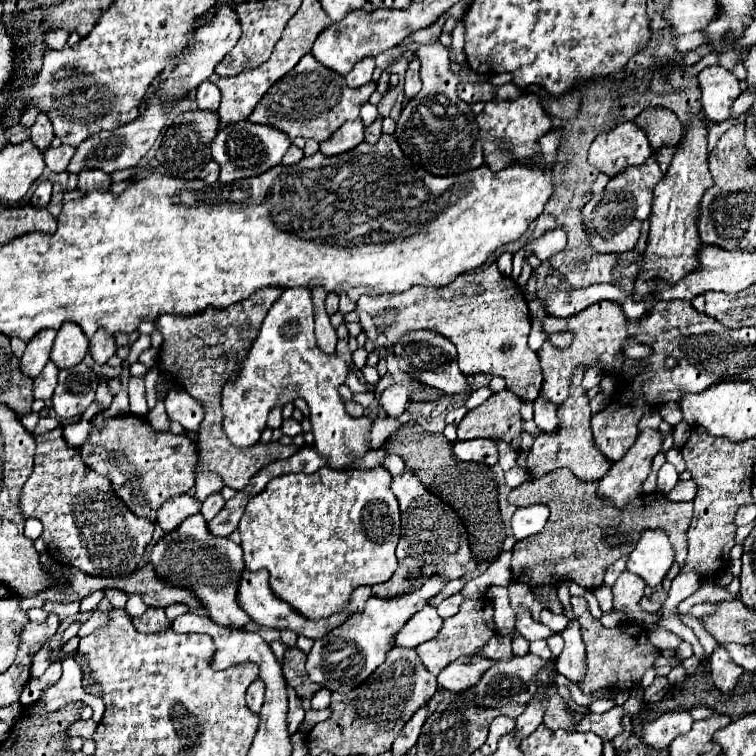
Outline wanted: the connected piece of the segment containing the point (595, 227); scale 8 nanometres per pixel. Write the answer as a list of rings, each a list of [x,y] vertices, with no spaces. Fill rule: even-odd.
[[[651,156],[645,164],[627,168],[619,176],[613,176],[607,188],[601,194],[595,194],[587,206],[581,210],[585,230],[591,236],[591,246],[601,254],[623,254],[633,250],[641,232],[643,220],[651,214],[653,202],[653,188],[663,178],[663,172],[657,168],[655,156]]]

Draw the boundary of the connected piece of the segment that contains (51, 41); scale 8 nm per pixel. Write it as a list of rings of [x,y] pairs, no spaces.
[[[51,30],[49,34],[45,34],[45,46],[53,48],[53,50],[59,50],[65,46],[69,34],[65,30]]]

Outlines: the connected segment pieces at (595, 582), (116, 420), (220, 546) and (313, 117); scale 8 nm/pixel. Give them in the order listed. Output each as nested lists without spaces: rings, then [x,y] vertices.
[[[559,468],[541,478],[529,478],[511,490],[511,504],[523,506],[541,502],[551,510],[545,530],[541,530],[537,536],[519,540],[513,546],[511,578],[515,582],[525,582],[533,588],[539,584],[559,584],[563,580],[571,580],[583,588],[597,588],[603,584],[605,568],[617,558],[627,556],[635,548],[645,528],[663,530],[675,548],[677,564],[685,566],[687,528],[693,516],[693,502],[675,504],[665,500],[661,492],[653,492],[641,494],[637,500],[633,500],[633,504],[625,504],[625,508],[613,508],[595,494],[595,486],[597,482],[577,480],[569,468]]]
[[[113,416],[111,420],[107,420],[107,426],[103,430],[93,428],[89,440],[85,446],[79,448],[81,456],[85,460],[85,464],[95,470],[101,476],[107,476],[113,484],[115,494],[137,514],[137,516],[145,516],[155,520],[155,514],[159,510],[159,506],[173,498],[173,496],[181,496],[187,494],[193,486],[195,486],[195,466],[197,466],[197,446],[191,438],[187,436],[177,436],[171,432],[155,432],[153,426],[139,416]]]
[[[201,514],[189,516],[175,532],[163,536],[151,552],[151,564],[161,580],[193,590],[213,622],[231,628],[243,628],[251,622],[251,616],[237,602],[239,576],[245,568],[243,550],[229,538],[211,536]]]
[[[305,54],[289,74],[285,74],[269,88],[269,92],[259,100],[247,120],[253,124],[269,124],[271,128],[285,132],[289,140],[301,136],[305,140],[313,138],[317,142],[323,142],[337,128],[341,128],[343,122],[359,118],[359,108],[369,102],[369,96],[373,92],[373,82],[361,88],[349,88],[343,76],[319,64],[311,54]]]

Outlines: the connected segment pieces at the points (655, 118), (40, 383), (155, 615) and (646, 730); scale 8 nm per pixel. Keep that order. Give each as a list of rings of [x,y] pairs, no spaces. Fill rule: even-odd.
[[[665,108],[643,110],[635,118],[635,124],[647,134],[653,150],[661,146],[677,146],[685,132],[679,118],[671,110],[665,110]]]
[[[49,360],[47,366],[43,368],[41,376],[35,378],[35,384],[33,384],[33,394],[35,398],[41,398],[41,400],[49,400],[53,396],[53,390],[57,386],[57,374],[59,374],[59,368]]]
[[[147,608],[147,612],[143,616],[135,616],[131,620],[133,620],[133,626],[137,628],[137,632],[145,632],[145,634],[159,632],[169,626],[165,610],[161,610],[161,608]]]
[[[669,712],[653,722],[643,724],[641,738],[653,748],[669,748],[673,738],[691,730],[693,718],[687,712]]]

